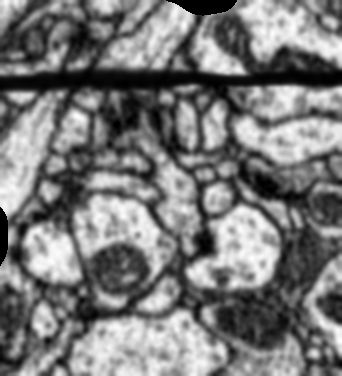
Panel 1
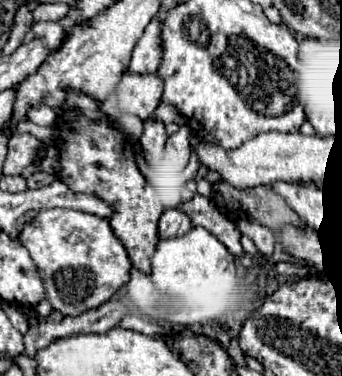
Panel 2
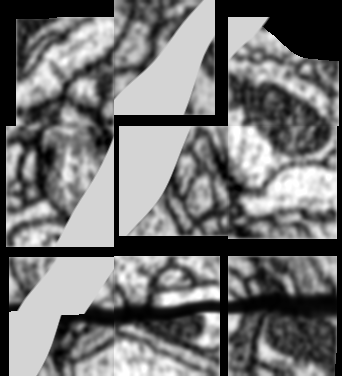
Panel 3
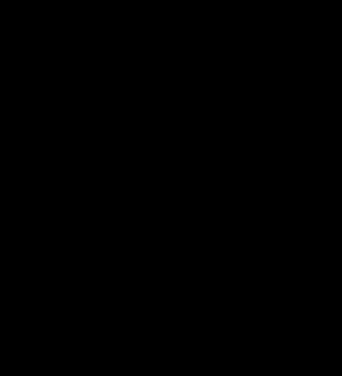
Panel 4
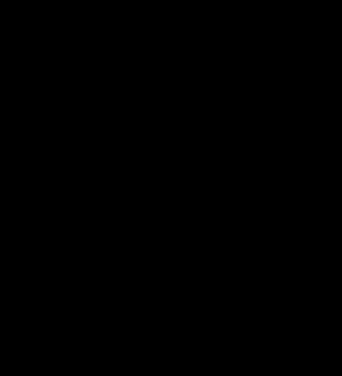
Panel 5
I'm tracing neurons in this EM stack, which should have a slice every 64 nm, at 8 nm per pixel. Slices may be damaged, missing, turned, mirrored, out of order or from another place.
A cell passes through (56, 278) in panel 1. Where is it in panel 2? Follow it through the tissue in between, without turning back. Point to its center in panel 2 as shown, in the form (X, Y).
(4, 264)

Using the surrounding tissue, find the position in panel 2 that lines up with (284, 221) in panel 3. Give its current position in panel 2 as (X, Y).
(267, 191)

